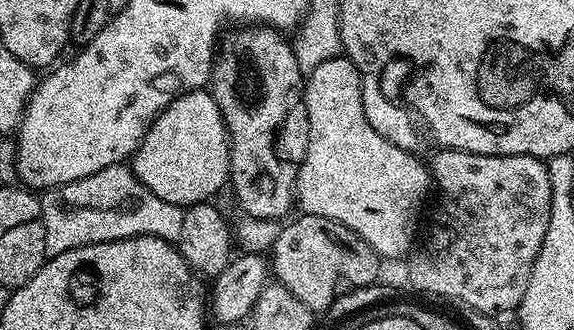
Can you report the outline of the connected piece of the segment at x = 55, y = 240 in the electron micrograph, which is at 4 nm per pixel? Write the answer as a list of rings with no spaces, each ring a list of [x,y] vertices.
[[[119,165],[100,169],[100,173],[92,173],[88,177],[80,177],[80,181],[62,183],[59,187],[49,188],[41,196],[42,220],[44,221],[44,249],[47,256],[68,253],[68,249],[80,249],[80,245],[96,245],[117,239],[131,239],[137,235],[151,235],[161,239],[177,241],[180,228],[184,225],[184,210],[172,201],[164,201],[164,197],[156,197],[148,185],[134,175],[129,166]]]

